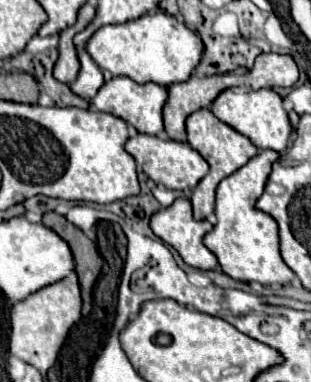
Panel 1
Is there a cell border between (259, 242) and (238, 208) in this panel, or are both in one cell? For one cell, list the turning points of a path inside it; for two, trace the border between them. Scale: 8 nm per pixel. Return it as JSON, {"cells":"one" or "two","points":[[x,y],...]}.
{"cells":"one","points":[[261,241]]}

